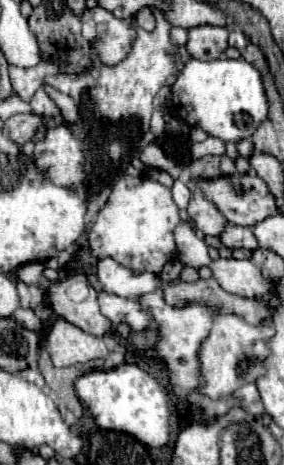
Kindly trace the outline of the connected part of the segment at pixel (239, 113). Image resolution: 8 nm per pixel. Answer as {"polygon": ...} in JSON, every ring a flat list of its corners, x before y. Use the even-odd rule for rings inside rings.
{"polygon":[[191,59,185,63,185,69,173,83,171,113,189,127,199,127,207,135,221,141,237,143,241,139,249,139,267,115,261,75,251,63,241,59]]}

